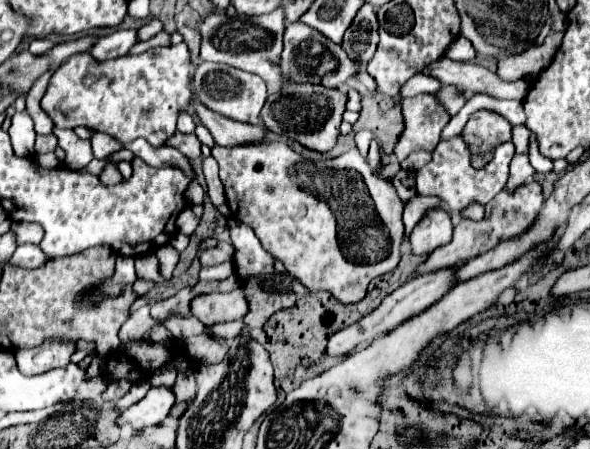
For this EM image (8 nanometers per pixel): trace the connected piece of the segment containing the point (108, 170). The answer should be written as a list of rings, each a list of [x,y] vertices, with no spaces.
[[[107,165],[107,167],[101,171],[99,181],[101,181],[103,185],[111,187],[111,185],[117,185],[119,181],[123,181],[123,177],[121,177],[121,173],[117,171],[117,167],[115,167],[115,165]]]

